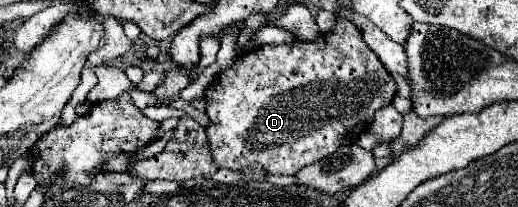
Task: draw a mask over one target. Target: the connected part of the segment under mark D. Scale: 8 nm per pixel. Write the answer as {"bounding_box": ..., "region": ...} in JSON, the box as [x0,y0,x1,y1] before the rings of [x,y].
{"bounding_box":[205,18,395,176],"region":[[[337,18],[335,30],[321,34],[313,42],[297,40],[293,44],[261,46],[239,56],[231,68],[213,78],[205,92],[207,116],[211,120],[205,132],[213,162],[219,168],[245,170],[261,166],[267,174],[293,176],[301,166],[313,164],[341,146],[355,144],[373,120],[373,114],[391,104],[393,96],[395,82],[381,60],[361,40],[359,28],[345,18]]]}

